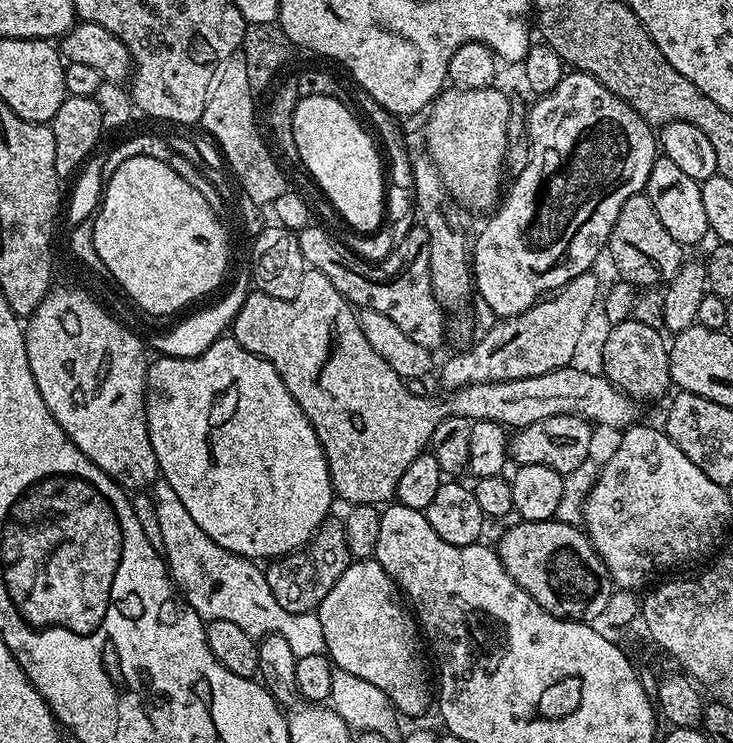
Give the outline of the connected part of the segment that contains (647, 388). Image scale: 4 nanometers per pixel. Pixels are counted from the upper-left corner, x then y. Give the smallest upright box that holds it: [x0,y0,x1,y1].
[600,319,673,402]

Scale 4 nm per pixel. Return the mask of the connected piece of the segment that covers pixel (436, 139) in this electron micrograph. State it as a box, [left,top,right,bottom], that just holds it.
[424,86,512,213]

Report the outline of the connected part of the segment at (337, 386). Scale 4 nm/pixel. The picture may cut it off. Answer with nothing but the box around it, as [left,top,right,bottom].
[230,270,442,506]

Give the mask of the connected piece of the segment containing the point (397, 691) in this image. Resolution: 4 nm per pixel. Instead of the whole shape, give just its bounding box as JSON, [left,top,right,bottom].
[316,559,430,718]

